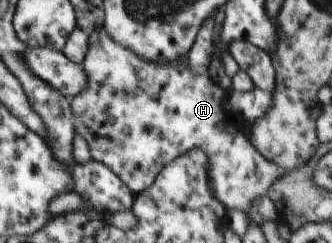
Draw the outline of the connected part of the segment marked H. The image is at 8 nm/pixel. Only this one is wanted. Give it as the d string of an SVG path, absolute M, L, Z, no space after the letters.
M97 26L94 30L94 34L91 34L90 38L90 50L87 53L87 57L82 62L87 74L87 87L78 93L71 100L71 111L73 114L74 128L76 133L80 133L84 140L87 140L88 146L91 150L91 158L105 164L114 174L123 182L126 186L137 196L139 193L144 192L147 188L152 186L154 179L166 164L172 162L174 158L178 158L181 154L188 153L190 149L194 147L200 147L209 158L209 179L214 189L215 197L222 201L222 204L229 209L236 209L242 212L250 208L251 202L259 196L266 195L270 185L278 180L286 170L281 166L275 164L271 160L268 160L263 154L260 154L255 146L248 140L245 135L246 123L239 114L231 107L230 102L230 90L221 88L221 86L210 75L194 74L187 65L187 57L181 57L171 63L164 62L164 64L154 64L154 62L144 62L140 60L134 51L128 50L121 43L114 42L113 38L105 31L104 28Z

